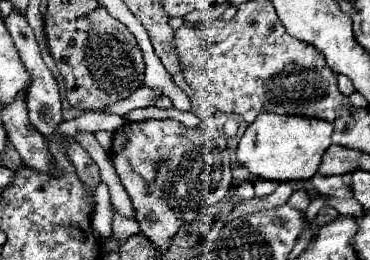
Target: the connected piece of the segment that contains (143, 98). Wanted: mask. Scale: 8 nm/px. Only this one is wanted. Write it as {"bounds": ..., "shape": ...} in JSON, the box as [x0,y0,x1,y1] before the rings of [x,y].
{"bounds":[107,86,163,114],"shape":[[[141,86],[141,88],[135,90],[135,94],[131,94],[129,98],[125,98],[125,100],[121,100],[119,104],[113,104],[111,108],[107,108],[107,112],[111,112],[111,114],[127,114],[127,112],[133,110],[133,108],[155,106],[155,100],[157,100],[159,96],[163,96],[159,90]]]}

